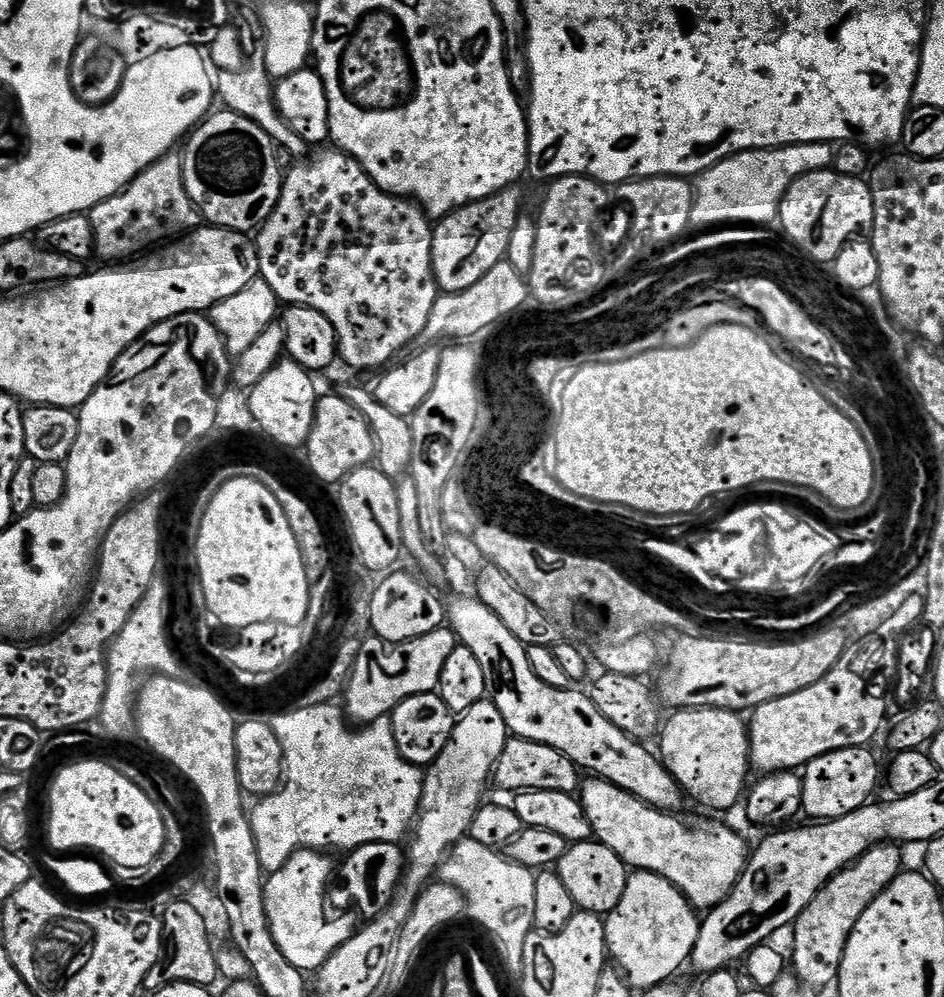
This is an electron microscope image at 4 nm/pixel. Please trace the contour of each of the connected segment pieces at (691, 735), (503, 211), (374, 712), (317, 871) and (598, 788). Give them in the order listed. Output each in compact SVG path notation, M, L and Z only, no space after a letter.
M681 708L671 713L672 717L663 721L662 727L659 729L658 741L660 740L660 748L658 747L658 755L664 762L664 769L680 783L681 789L686 793L689 801L697 800L704 808L713 808L716 812L728 812L736 803L741 803L742 797L745 795L746 789L749 787L748 772L750 773L750 757L748 755L748 724L745 717L739 712L731 712L725 708Z
M516 186L503 188L492 196L475 200L472 204L462 206L457 212L451 212L435 225L432 233L432 273L436 275L436 286L441 293L470 290L470 286L474 286L478 278L482 278L495 264L507 257L510 234L514 234L518 226L516 215L519 214L520 203L524 200L518 189Z
M448 626L430 630L430 634L422 634L422 638L397 644L379 638L371 639L359 645L352 675L342 693L343 711L353 721L356 719L355 723L360 726L385 719L406 698L414 698L414 694L437 691L442 666L446 666L446 658L450 658L458 647L456 633Z
M304 848L296 852L282 866L282 870L271 873L264 881L264 905L270 922L270 930L274 942L278 942L278 950L286 954L287 960L305 974L319 972L321 966L354 935L354 927L348 920L328 920L328 904L330 908L330 885L334 880L334 864L332 868L331 855L320 850Z
M599 778L585 779L581 783L578 799L586 810L586 818L590 818L592 835L599 843L610 846L610 850L614 850L614 854L618 854L618 858L622 858L622 862L627 864L629 869L653 872L666 878L666 882L673 884L697 910L718 907L728 897L730 890L734 890L738 878L748 864L750 844L734 829L727 828L724 824L711 824L708 820L700 820L691 828L679 820L679 815L651 808L634 794Z

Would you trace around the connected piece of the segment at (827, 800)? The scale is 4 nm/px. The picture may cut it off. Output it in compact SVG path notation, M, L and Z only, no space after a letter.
M871 747L843 748L837 752L831 752L825 756L819 756L805 764L802 769L802 812L809 821L823 822L826 820L837 820L842 818L842 814L850 814L858 810L862 805L869 803L873 799L872 791L876 788L876 783L882 780L882 766L876 761L876 756L872 753Z

